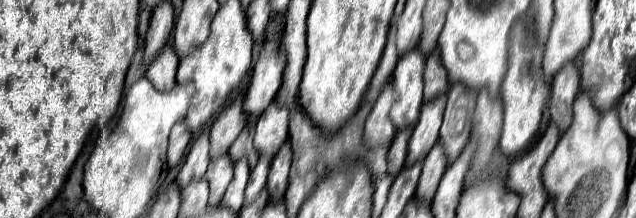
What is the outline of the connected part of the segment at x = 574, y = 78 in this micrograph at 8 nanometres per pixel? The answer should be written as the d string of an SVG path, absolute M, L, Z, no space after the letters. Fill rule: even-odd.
M564 65L552 81L550 117L564 133L572 123L572 103L580 91L580 71L574 65Z

